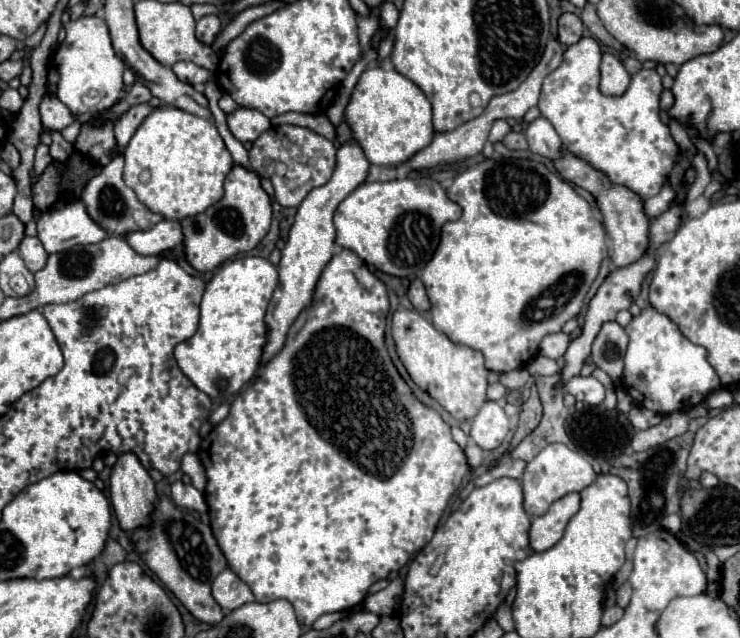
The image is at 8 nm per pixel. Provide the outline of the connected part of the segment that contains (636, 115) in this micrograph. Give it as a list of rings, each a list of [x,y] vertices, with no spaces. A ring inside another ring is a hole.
[[[582,37],[576,45],[570,45],[564,51],[564,63],[544,79],[538,109],[542,111],[542,117],[554,125],[556,133],[560,135],[560,139],[564,141],[564,147],[570,153],[584,159],[594,169],[604,171],[612,183],[624,185],[640,197],[654,197],[666,183],[674,167],[676,155],[680,153],[680,147],[672,139],[668,125],[664,125],[660,119],[658,99],[662,93],[662,79],[654,69],[650,71],[642,69],[636,75],[632,75],[630,87],[626,89],[624,95],[606,97],[600,93],[600,87],[598,87],[600,85],[600,57],[602,57],[600,45],[592,37]]]

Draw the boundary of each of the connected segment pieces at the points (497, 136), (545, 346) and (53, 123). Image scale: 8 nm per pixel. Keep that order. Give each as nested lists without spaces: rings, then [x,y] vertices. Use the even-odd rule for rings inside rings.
[[[506,120],[495,121],[492,125],[492,129],[490,130],[488,140],[491,143],[502,141],[502,139],[506,134],[509,133],[509,131],[511,131],[511,127]],[[505,125],[508,125],[508,127]]]
[[[566,333],[546,335],[540,343],[540,355],[550,357],[550,359],[560,359],[566,353],[568,345],[570,345],[570,337]]]
[[[46,95],[42,99],[40,117],[42,117],[42,125],[46,129],[56,129],[56,131],[62,131],[64,127],[68,127],[70,123],[76,121],[76,115],[54,95]]]

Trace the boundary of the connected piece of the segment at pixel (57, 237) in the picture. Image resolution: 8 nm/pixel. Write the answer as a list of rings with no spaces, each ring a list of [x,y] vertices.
[[[74,201],[62,209],[50,209],[38,219],[38,239],[48,253],[96,243],[104,237],[108,237],[108,231],[100,229],[100,225],[88,217],[82,201]]]

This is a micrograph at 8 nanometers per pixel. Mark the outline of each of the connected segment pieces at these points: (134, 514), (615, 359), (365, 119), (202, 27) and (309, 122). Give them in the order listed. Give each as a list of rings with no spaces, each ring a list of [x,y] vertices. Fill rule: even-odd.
[[[134,453],[118,455],[118,461],[110,473],[110,501],[116,511],[118,523],[124,531],[134,531],[134,529],[150,523],[150,513],[156,503],[156,489],[154,489],[152,477],[148,475],[148,471],[142,467],[140,459]]]
[[[616,321],[604,323],[592,343],[592,361],[596,363],[596,367],[600,367],[604,373],[618,381],[622,377],[626,347],[628,347],[626,331]]]
[[[368,65],[362,73],[350,103],[346,107],[346,121],[350,123],[350,129],[354,133],[354,141],[364,149],[366,157],[374,165],[400,165],[412,159],[420,149],[428,147],[434,137],[434,125],[432,125],[432,105],[426,99],[426,95],[404,75],[400,75],[394,69],[382,69],[380,65]]]
[[[206,15],[196,23],[196,37],[204,45],[212,45],[218,31],[220,31],[220,19],[216,15]]]
[[[284,113],[272,119],[272,125],[282,125],[282,123],[290,123],[290,125],[298,125],[298,127],[306,127],[312,129],[314,133],[320,133],[322,137],[328,137],[330,141],[334,141],[336,137],[336,129],[334,125],[328,121],[326,115],[304,115],[304,113]]]

